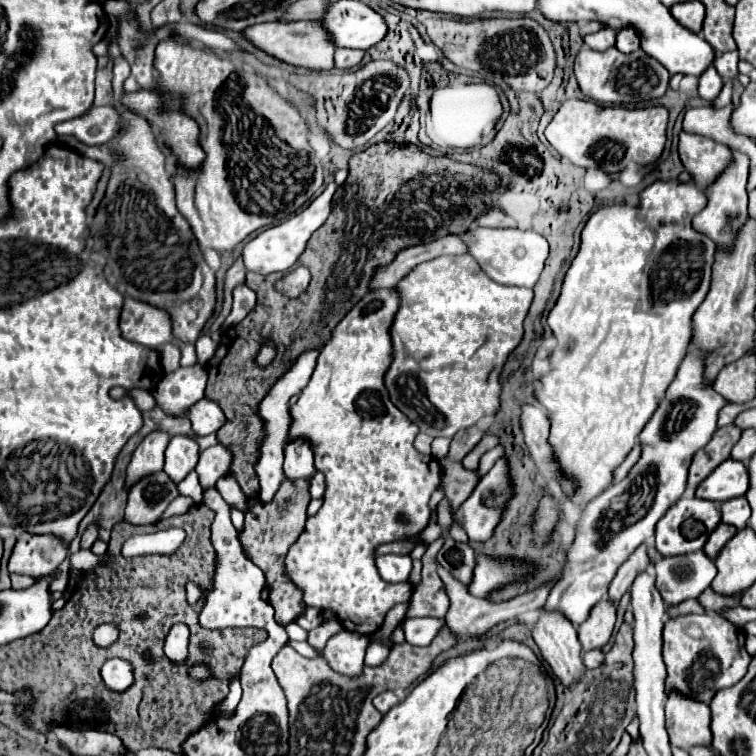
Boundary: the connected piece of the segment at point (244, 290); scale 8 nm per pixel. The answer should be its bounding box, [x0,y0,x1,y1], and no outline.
[222,283,256,329]

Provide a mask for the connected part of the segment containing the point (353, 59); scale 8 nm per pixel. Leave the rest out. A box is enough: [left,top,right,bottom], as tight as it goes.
[334,49,364,69]

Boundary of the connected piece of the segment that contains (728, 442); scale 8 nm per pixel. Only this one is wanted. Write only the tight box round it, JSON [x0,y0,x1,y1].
[688,423,742,493]

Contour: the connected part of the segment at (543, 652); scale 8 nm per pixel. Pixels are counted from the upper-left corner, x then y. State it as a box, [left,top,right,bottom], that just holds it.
[532,609,584,685]

